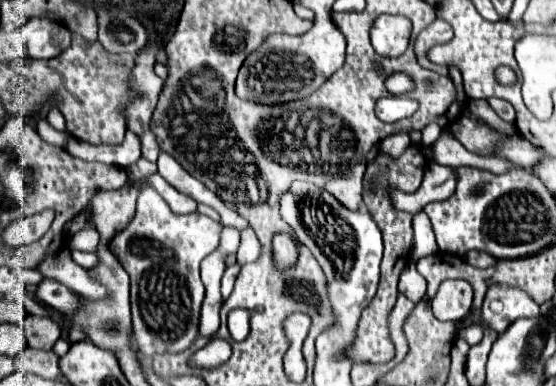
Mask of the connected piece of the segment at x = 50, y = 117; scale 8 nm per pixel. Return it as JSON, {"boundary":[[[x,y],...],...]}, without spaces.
{"boundary":[[[51,107],[46,116],[46,119],[49,122],[49,124],[53,126],[53,128],[55,128],[55,130],[59,130],[61,132],[66,131],[65,118],[56,107]]]}

